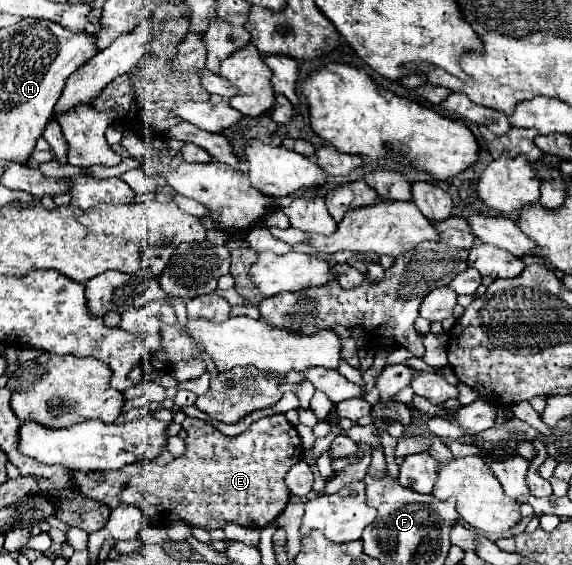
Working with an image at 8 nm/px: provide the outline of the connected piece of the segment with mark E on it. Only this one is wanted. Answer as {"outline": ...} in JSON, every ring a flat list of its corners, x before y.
{"outline":[[284,413,270,415,264,419,258,419,250,425,248,431,236,437,228,437,214,429,212,425,200,421,200,419,186,419,184,429,188,433,186,441,186,451,176,457,168,465,158,465,156,461,142,461,136,465,124,465,124,469,104,473,104,471,90,471,90,473,78,473,74,471,74,479,78,481,78,489,92,497,98,499,100,503,106,503,108,507,118,507,120,503,130,503,136,505,144,511,148,523,158,523,166,525,172,521,184,521,184,523,194,523,204,529,216,529,222,527,224,523,238,523,242,527,252,527,252,529,262,529,270,521,274,521,286,507,290,493,288,487,284,485,284,473,304,457,304,447,300,441,300,435,294,425,290,425,284,417]]}

